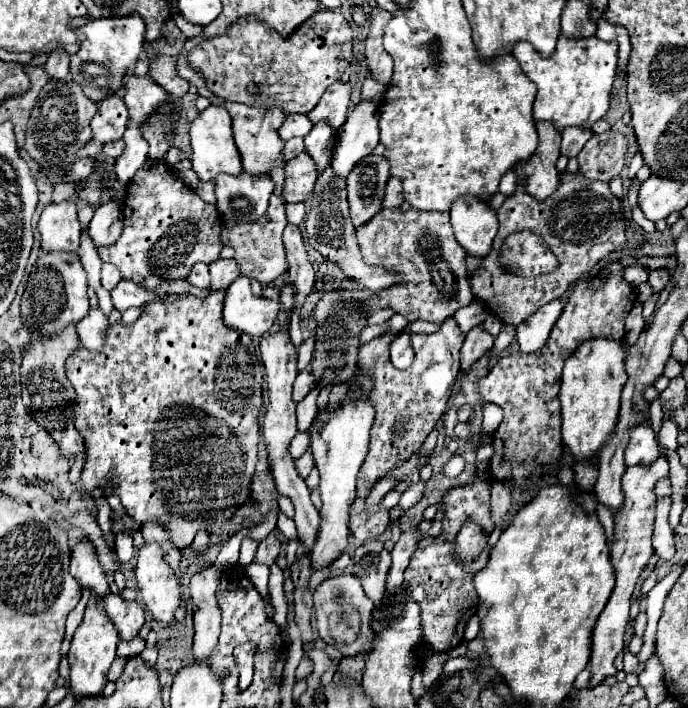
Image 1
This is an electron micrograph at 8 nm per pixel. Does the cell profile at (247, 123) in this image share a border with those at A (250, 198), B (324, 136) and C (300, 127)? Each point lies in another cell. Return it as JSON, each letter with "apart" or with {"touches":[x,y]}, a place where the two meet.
{"A":{"touches":[253,174]},"B":"apart","C":{"touches":[279,128]}}

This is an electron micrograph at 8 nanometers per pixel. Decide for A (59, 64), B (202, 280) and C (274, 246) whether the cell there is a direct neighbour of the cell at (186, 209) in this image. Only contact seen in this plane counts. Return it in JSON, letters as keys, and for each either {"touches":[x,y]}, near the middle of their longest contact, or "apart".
{"A":"apart","B":{"touches":[194,265]},"C":{"touches":[220,233]}}

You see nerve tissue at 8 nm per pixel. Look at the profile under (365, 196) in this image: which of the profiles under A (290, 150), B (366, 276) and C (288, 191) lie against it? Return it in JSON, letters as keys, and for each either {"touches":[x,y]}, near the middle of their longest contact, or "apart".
{"A":"apart","B":{"touches":[348,206]},"C":"apart"}

